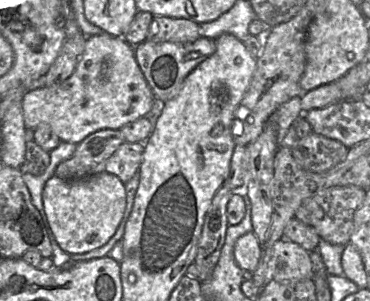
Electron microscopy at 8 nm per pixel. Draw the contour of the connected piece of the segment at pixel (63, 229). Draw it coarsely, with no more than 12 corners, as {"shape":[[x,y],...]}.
{"shape":[[102,169],[42,191],[59,247],[84,254],[115,234],[124,183]]}

